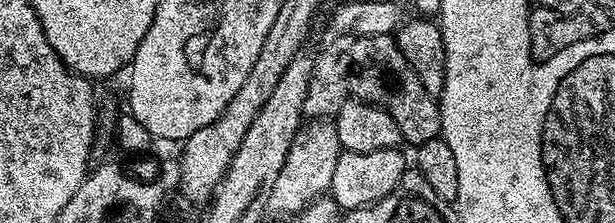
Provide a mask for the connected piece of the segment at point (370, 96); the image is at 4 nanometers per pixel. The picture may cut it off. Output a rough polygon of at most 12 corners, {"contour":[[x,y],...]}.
{"contour":[[356,35],[348,90],[404,141],[441,133],[436,97],[394,35]]}

